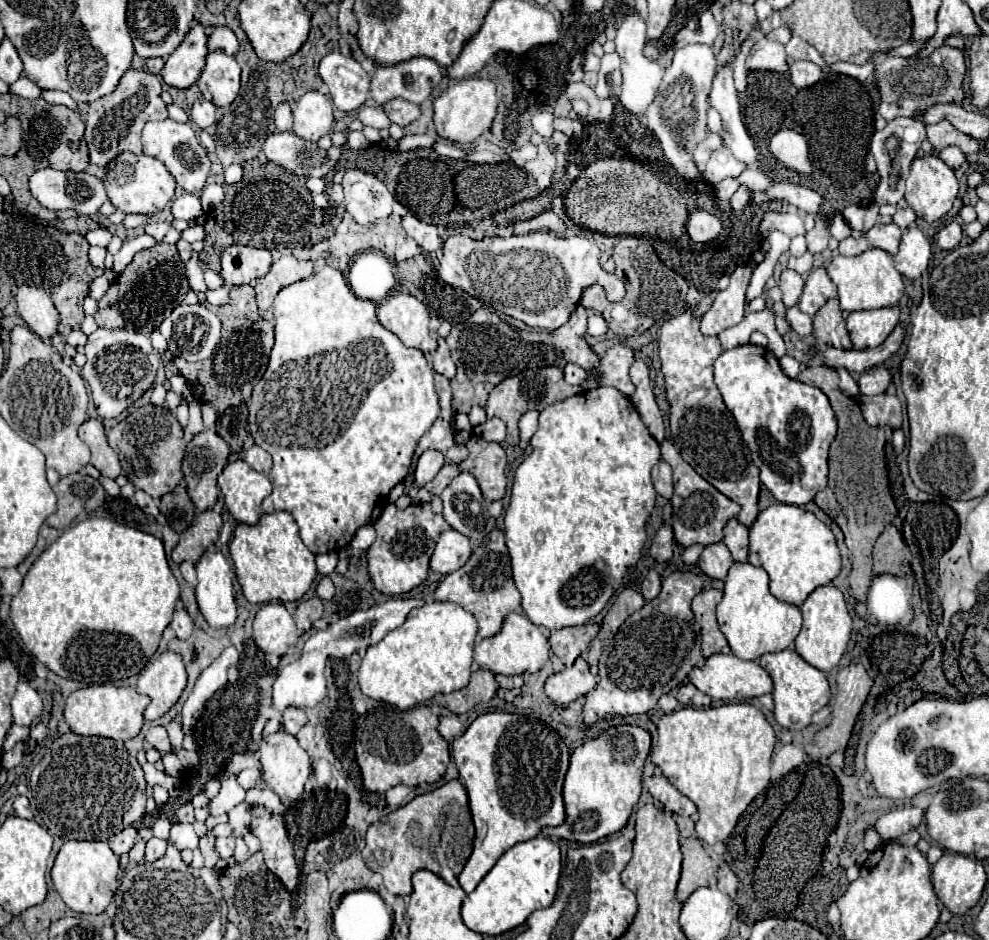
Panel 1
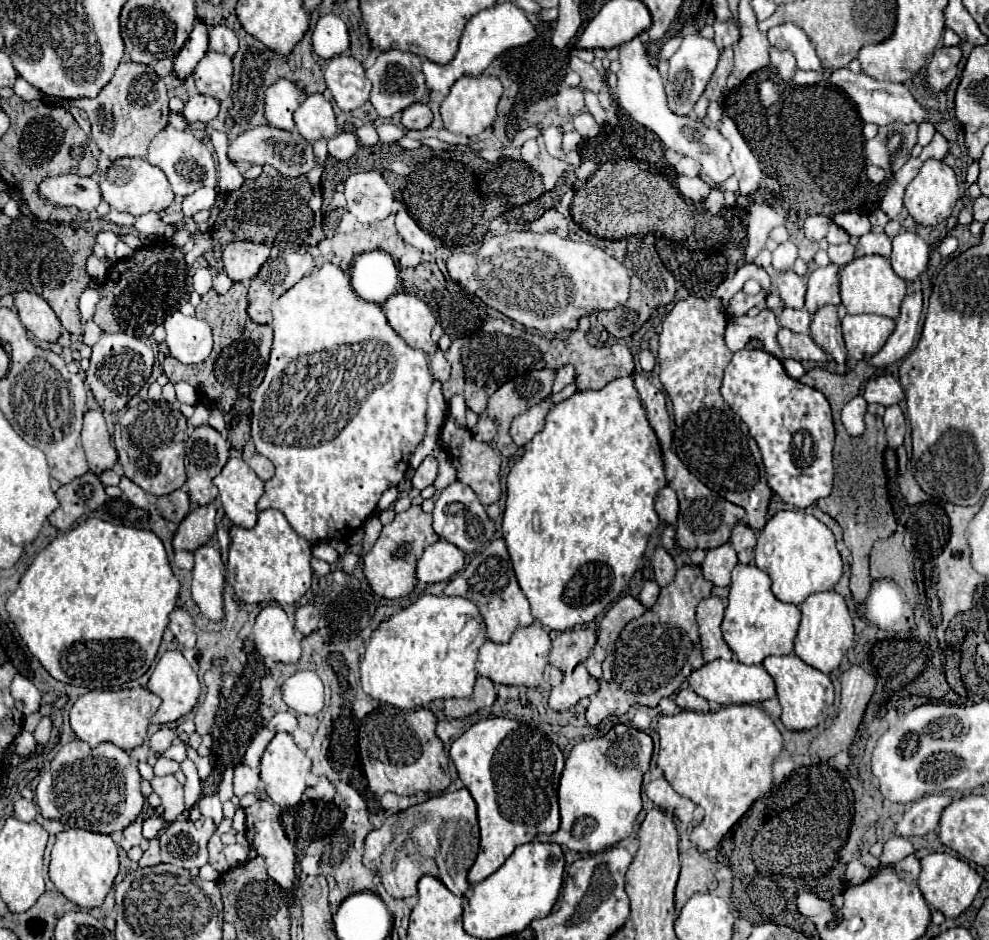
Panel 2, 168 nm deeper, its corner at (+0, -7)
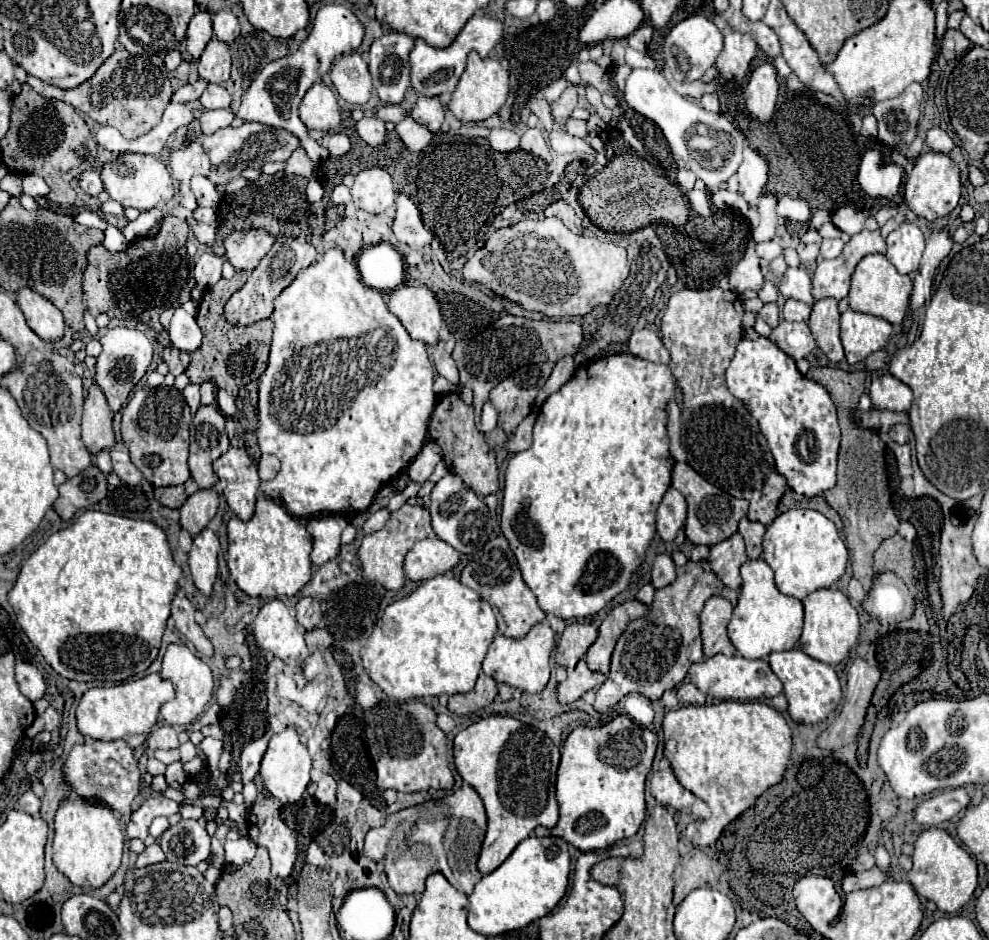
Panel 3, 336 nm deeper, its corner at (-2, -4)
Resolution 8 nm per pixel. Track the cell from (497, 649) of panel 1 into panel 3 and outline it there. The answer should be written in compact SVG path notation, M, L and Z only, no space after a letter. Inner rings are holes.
M547 620L533 626L529 630L529 634L521 640L497 634L483 660L483 672L487 676L493 676L495 682L509 684L527 694L539 694L545 688L545 684L549 682L549 656L551 656L553 648L555 648L555 632L551 630Z

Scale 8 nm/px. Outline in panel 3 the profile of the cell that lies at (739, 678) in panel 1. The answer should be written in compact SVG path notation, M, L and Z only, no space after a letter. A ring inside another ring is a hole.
M717 654L699 664L691 664L689 682L695 684L701 692L719 700L765 700L783 692L783 684L773 674L767 660L747 660L741 654L731 658Z

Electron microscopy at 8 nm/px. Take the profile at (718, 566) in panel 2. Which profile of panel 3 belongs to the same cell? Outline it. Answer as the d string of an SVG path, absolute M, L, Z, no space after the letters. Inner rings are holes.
M737 532L731 538L715 544L709 554L709 564L713 572L721 578L721 582L729 588L739 588L741 586L741 576L739 568L743 562L747 562L747 552L745 552L745 542L743 536Z

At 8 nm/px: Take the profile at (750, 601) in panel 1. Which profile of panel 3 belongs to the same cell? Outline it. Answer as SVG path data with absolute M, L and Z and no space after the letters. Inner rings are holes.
M749 560L741 566L741 596L729 622L729 638L733 646L745 658L767 658L777 650L791 650L803 628L803 604L793 596L785 596L777 590L773 570L763 560Z

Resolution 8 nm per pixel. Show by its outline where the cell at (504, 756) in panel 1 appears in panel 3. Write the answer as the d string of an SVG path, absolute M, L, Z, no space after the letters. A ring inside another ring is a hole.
M489 716L455 736L455 768L461 778L481 796L487 810L487 834L479 856L479 872L489 874L499 868L515 846L537 826L553 828L559 820L555 800L555 776L559 748L541 730L511 716Z

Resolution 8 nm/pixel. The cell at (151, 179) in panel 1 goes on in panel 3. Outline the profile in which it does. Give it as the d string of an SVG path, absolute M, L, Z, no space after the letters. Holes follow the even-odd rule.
M135 152L119 154L113 162L103 164L101 180L109 196L117 200L123 208L133 206L139 210L149 210L149 208L155 208L157 204L171 200L175 194L173 180L167 166L157 156L149 156L149 154L135 154Z

